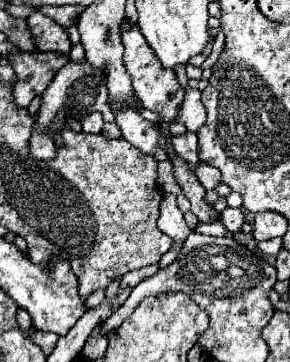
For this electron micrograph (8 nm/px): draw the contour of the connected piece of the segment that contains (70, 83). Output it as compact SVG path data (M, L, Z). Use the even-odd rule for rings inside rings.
M86 61L84 63L66 63L52 83L42 93L42 103L36 113L34 131L30 137L30 155L38 161L50 161L58 155L58 145L54 143L54 133L66 129L70 121L82 121L90 111L102 111L104 115L112 113L108 105L108 91L104 85L104 73L100 69L92 69Z

